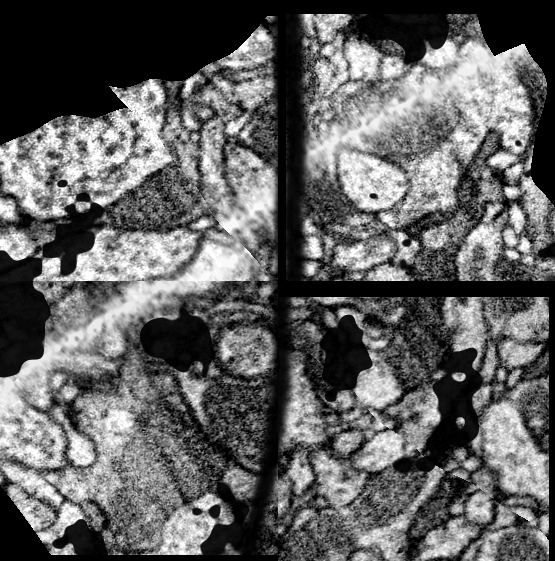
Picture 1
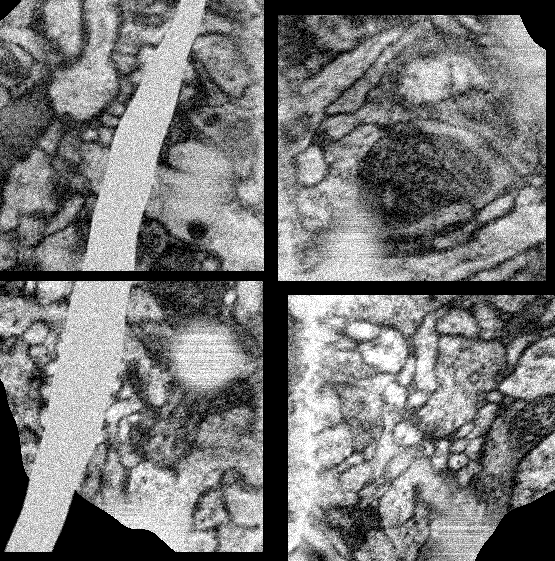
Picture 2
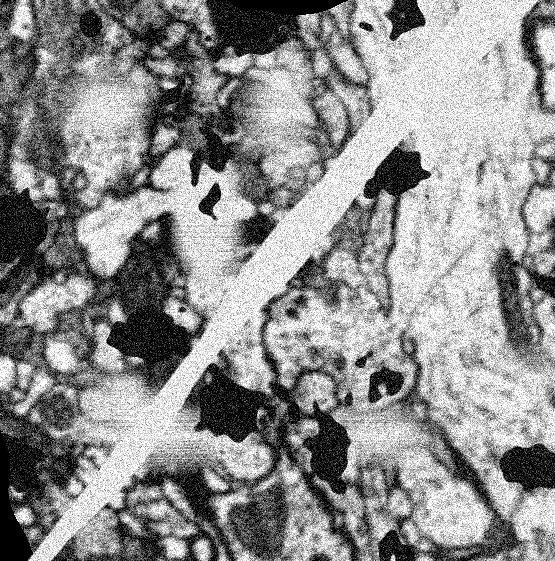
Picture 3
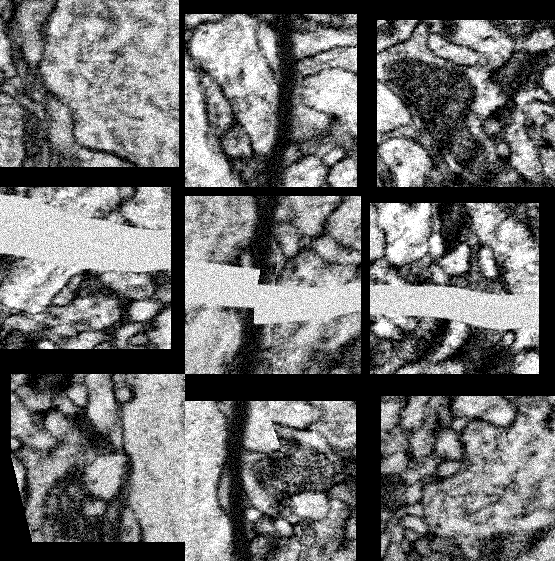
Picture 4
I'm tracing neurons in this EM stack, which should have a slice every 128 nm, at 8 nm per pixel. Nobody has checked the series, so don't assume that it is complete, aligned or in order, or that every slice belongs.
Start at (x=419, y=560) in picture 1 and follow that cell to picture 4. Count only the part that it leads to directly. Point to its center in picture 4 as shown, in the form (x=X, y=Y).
(x=280, y=485)

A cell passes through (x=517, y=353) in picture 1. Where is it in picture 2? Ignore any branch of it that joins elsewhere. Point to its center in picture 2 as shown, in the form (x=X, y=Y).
(x=140, y=304)

